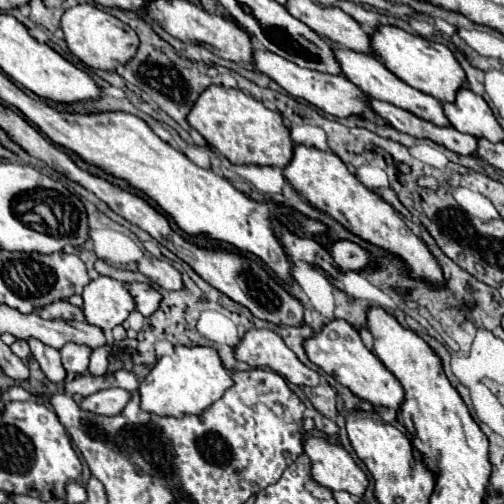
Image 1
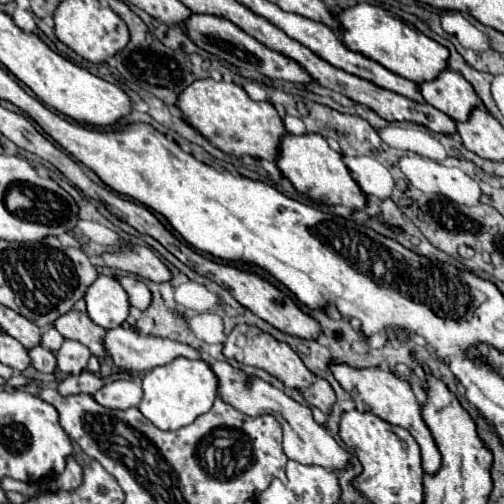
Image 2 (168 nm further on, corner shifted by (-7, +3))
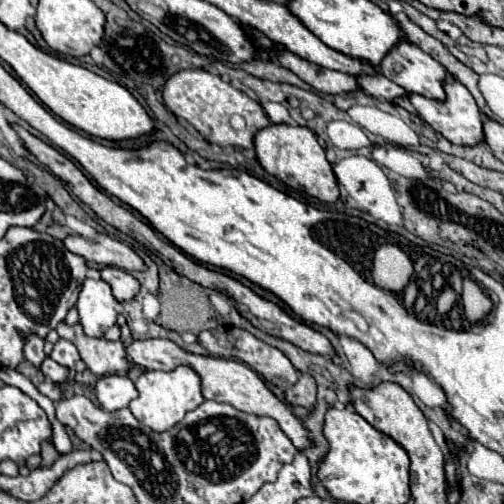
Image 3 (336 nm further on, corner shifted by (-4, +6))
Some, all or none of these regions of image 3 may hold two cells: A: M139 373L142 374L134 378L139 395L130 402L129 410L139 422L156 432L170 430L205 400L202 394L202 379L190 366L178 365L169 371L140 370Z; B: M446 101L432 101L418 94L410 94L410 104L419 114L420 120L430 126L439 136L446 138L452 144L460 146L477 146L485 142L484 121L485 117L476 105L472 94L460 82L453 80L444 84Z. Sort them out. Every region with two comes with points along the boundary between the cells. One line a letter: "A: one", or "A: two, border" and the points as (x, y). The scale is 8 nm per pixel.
A: one
B: one

